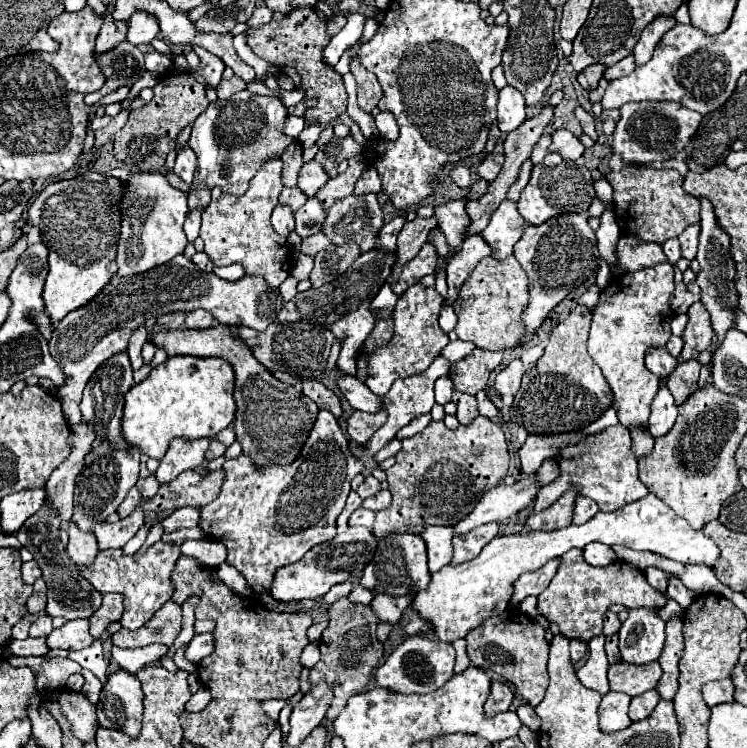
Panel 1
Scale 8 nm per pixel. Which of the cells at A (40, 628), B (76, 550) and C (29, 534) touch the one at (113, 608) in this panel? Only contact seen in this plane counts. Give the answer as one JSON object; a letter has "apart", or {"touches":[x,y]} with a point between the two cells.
{"A":"apart","B":"apart","C":{"touches":[97,608]}}

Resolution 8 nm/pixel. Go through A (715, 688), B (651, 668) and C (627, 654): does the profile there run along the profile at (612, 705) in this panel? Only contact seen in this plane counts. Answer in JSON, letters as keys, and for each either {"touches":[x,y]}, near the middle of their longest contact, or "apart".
{"A":"apart","B":{"touches":[621,692]},"C":"apart"}

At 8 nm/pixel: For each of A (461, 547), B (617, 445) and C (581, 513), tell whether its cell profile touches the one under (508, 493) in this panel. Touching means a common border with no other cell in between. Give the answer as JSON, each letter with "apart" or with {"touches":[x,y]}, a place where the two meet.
{"A":{"touches":[476,526]},"B":{"touches":[536,492]},"C":"apart"}

